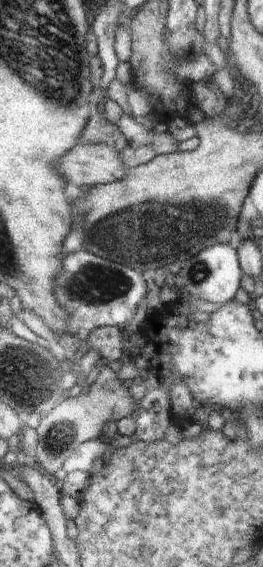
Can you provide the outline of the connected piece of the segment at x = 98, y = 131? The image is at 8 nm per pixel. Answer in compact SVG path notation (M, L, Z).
M93 111L87 125L83 128L79 141L82 144L105 144L110 145L117 151L122 151L128 146L128 141L121 133L121 129L105 118L104 115Z

